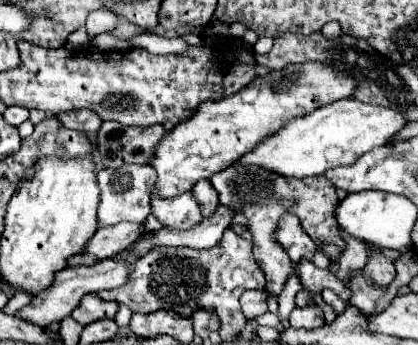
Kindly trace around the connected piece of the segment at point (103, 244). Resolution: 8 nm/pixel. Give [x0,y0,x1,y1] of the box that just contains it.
[84,223,142,259]

